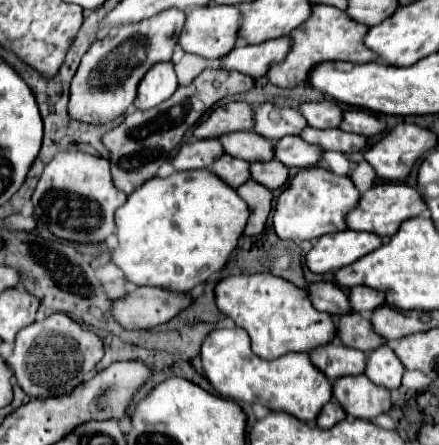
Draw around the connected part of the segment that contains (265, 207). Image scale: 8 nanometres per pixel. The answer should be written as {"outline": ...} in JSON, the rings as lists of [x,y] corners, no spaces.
{"outline":[[[247,181],[243,183],[241,187],[235,189],[237,195],[247,203],[251,215],[247,219],[247,225],[243,229],[243,235],[259,235],[265,227],[265,221],[267,221],[267,215],[271,211],[271,191],[255,181]]]}

